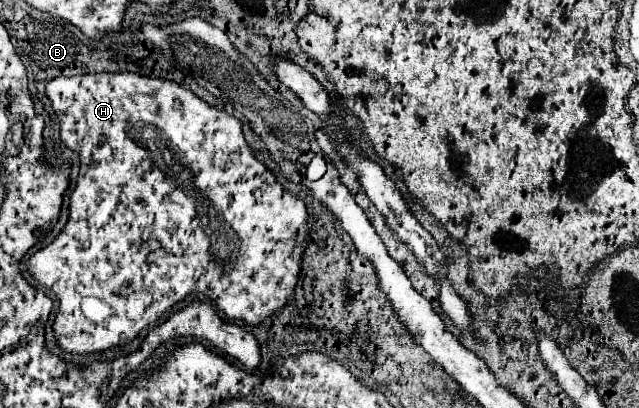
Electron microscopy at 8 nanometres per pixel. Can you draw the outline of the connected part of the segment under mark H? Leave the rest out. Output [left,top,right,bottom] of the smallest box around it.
[26,72,310,356]

